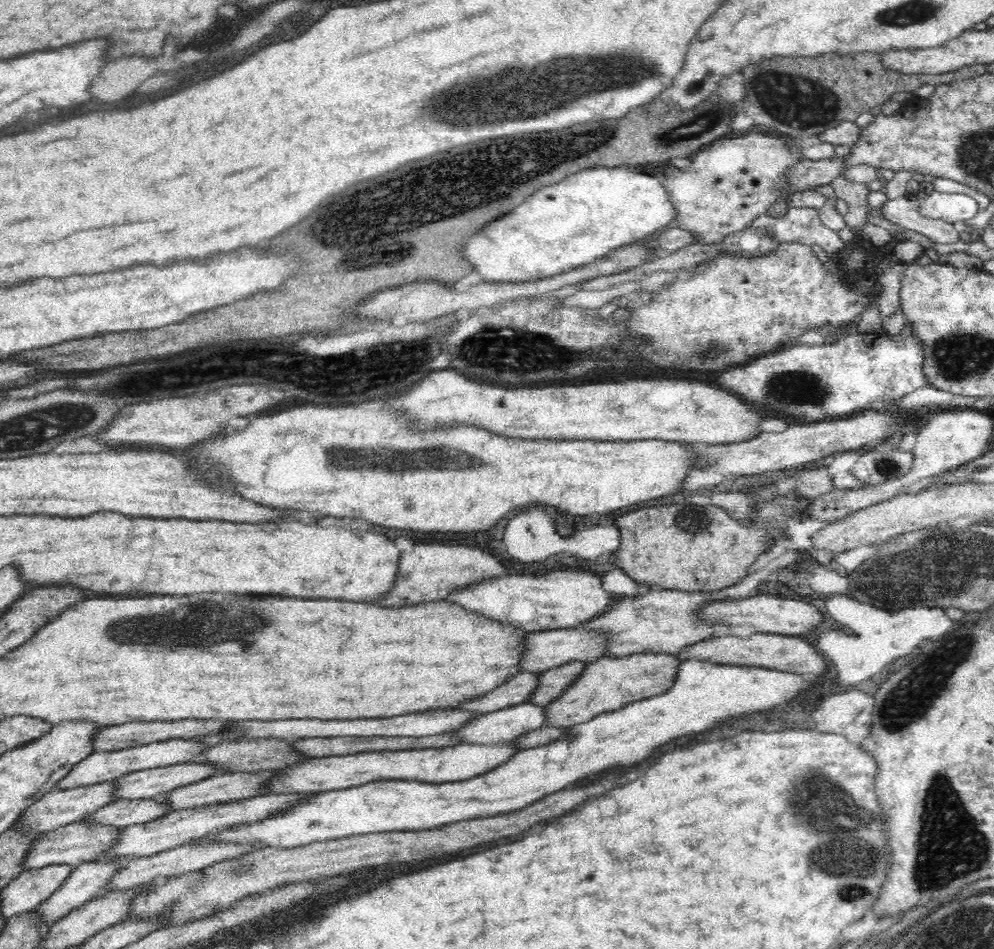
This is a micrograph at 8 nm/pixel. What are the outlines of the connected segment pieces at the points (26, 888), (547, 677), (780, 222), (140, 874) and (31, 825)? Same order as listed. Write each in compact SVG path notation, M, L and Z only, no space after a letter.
M55 864L44 868L25 868L1 891L2 913L10 918L38 909L72 874L75 865Z
M572 660L554 670L544 670L538 673L538 686L532 692L528 702L543 707L548 706L552 698L556 700L568 688L568 684L572 686L572 682L582 676L582 668L584 668L583 662Z
M788 206L786 214L781 219L764 212L763 215L756 218L751 226L764 229L784 242L800 241L808 246L818 244L830 256L836 255L846 245L836 231L824 226L820 220L818 209L813 207Z
M190 843L165 850L149 857L138 857L131 859L126 868L122 868L120 872L116 872L110 880L110 884L102 890L99 897L104 896L108 891L124 890L134 888L141 884L152 883L170 876L182 876L182 874L190 874L190 872L198 872L204 870L206 866L218 864L222 860L232 860L244 854L250 854L254 850L262 849L262 843L202 843L201 845L190 845Z
M110 781L72 789L52 790L44 795L42 799L28 806L27 810L18 818L18 821L22 822L28 830L43 834L78 822L84 816L88 816L88 814L92 814L92 812L96 812L96 810L100 810L106 804L112 804L114 801L114 784Z

